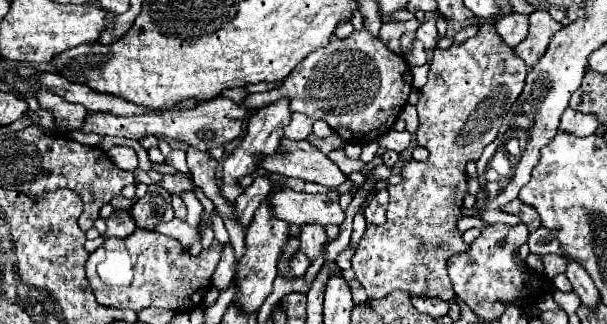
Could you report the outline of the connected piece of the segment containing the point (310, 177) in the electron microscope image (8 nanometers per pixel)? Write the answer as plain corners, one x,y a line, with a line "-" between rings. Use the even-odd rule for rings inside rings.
281,140
285,152
275,152
261,160
261,168
277,172
291,178
301,178
307,182
317,182
327,188
339,186
347,176
319,150
315,150
307,140

